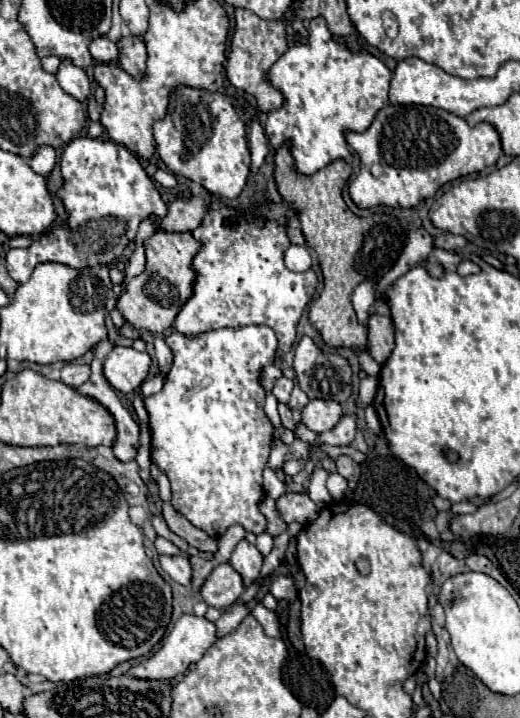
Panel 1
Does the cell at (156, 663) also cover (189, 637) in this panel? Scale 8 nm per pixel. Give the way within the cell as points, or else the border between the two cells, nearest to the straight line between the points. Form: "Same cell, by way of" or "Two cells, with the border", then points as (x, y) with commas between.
Same cell, by way of (190, 638)

